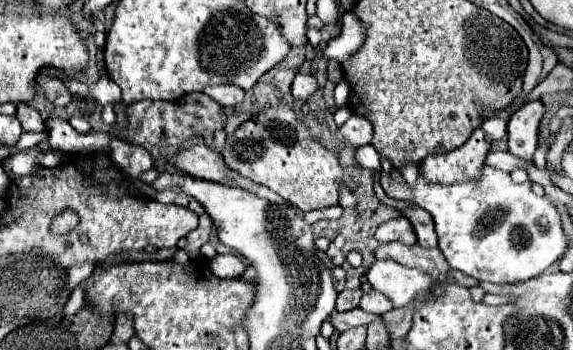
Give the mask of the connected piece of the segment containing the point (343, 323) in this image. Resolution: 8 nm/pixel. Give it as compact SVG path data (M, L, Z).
M354 308L348 312L334 312L330 316L330 320L338 332L344 332L344 330L350 330L356 326L368 326L368 324L376 322L378 318L380 318L378 314L368 314L362 308Z

